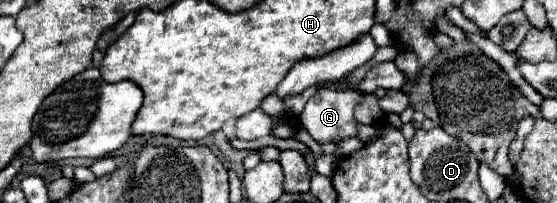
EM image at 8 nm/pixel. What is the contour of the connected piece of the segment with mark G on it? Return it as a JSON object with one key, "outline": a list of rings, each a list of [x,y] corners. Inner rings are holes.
{"outline":[[[320,89],[316,91],[316,95],[310,97],[310,101],[306,103],[304,111],[300,113],[298,125],[304,127],[314,141],[322,143],[340,143],[348,137],[356,137],[358,131],[358,123],[354,119],[354,109],[364,101],[364,93],[360,93],[358,89],[348,89],[348,91],[332,91],[332,89]]]}

